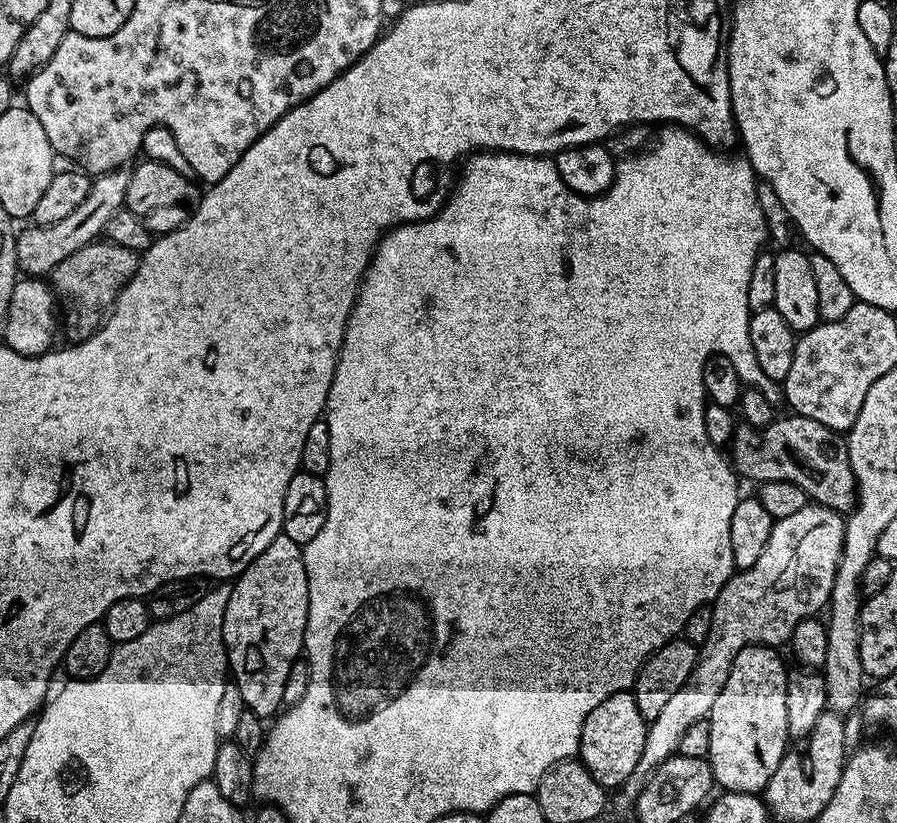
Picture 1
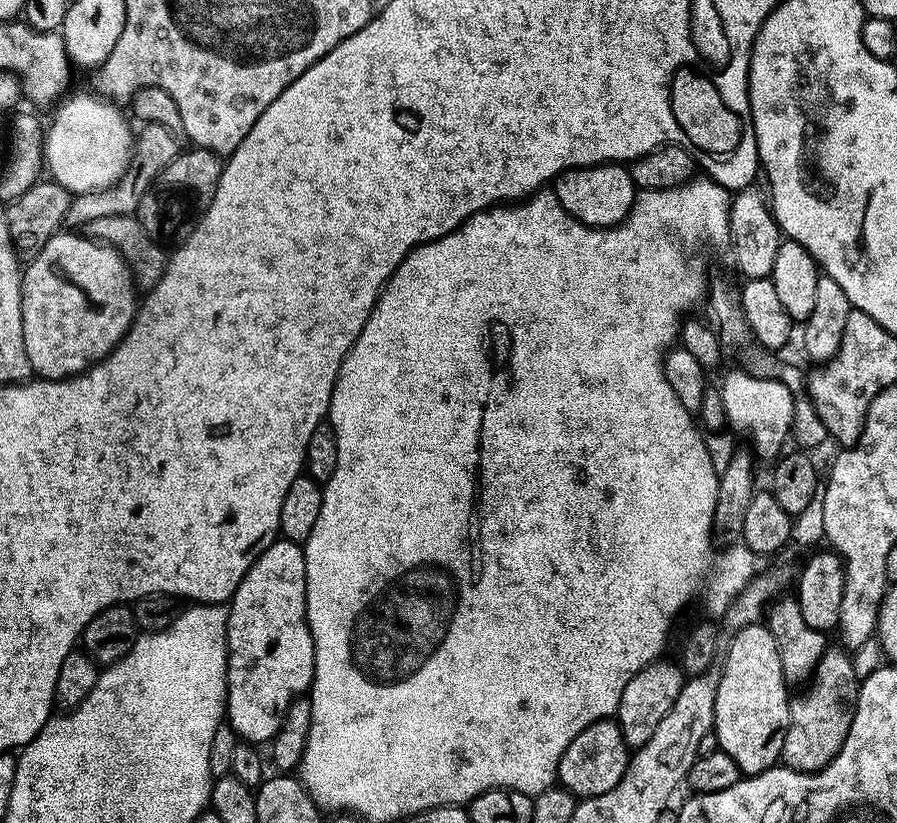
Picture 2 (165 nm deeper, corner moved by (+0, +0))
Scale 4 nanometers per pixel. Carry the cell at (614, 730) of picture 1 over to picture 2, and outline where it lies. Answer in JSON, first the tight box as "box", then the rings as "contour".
{"box":[556,718,630,798],"contour":[[[612,718],[599,720],[586,726],[586,730],[582,730],[582,734],[578,734],[578,738],[566,746],[566,754],[562,754],[558,762],[556,778],[559,787],[577,798],[606,794],[606,790],[614,790],[622,774],[626,774],[629,759],[630,749],[619,724]]]}

